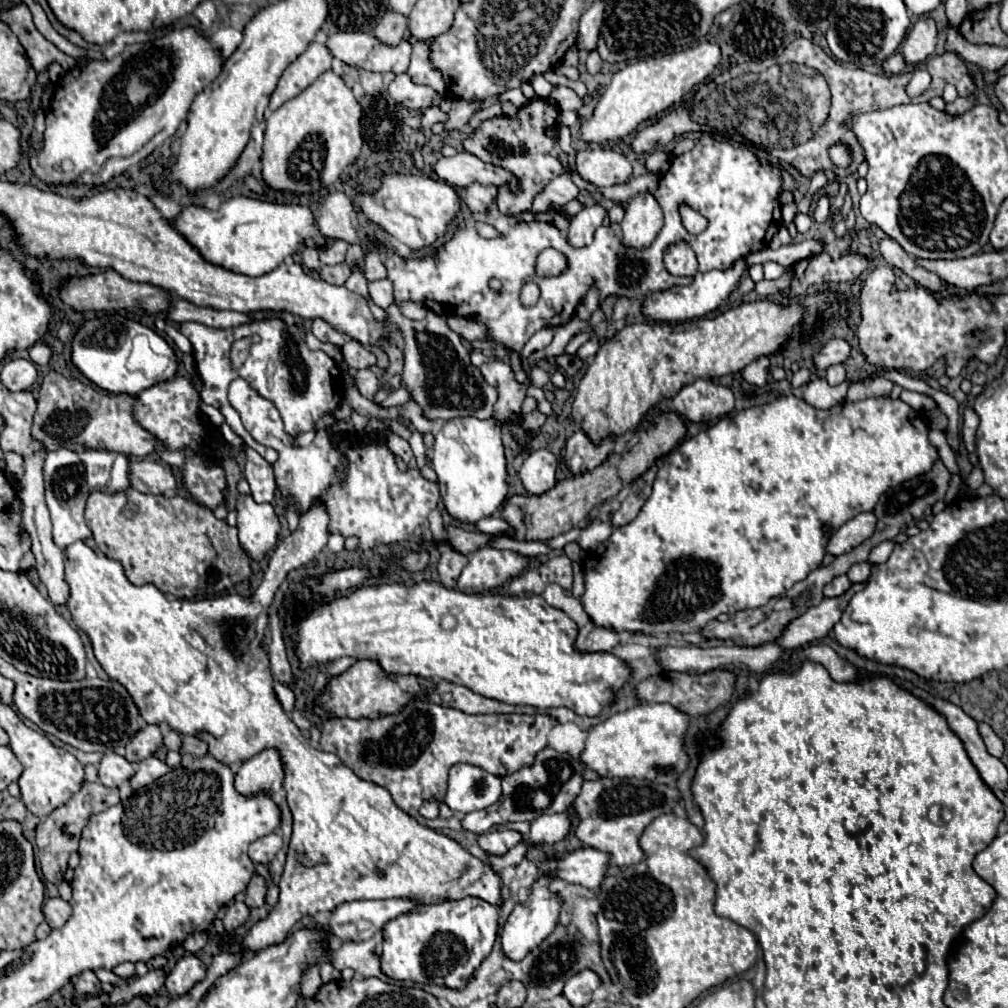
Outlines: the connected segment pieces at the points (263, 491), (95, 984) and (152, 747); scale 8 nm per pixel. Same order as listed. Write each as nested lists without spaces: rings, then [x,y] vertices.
[[[243,448],[243,450],[247,456],[245,478],[251,486],[251,496],[255,498],[255,502],[271,502],[277,490],[271,464],[265,458],[261,458],[255,450],[251,448]]]
[[[85,970],[83,974],[79,974],[73,980],[73,984],[75,984],[77,994],[81,994],[81,996],[99,996],[101,994],[101,982],[93,970]]]
[[[145,726],[127,744],[127,754],[133,756],[139,762],[139,760],[149,758],[151,754],[155,754],[161,746],[163,746],[163,736],[159,732],[159,726]]]

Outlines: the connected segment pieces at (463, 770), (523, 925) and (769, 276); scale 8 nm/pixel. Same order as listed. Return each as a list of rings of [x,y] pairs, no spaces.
[[[455,764],[449,770],[449,788],[445,804],[453,812],[473,812],[499,800],[499,778],[479,766]]]
[[[543,858],[543,862],[541,862],[541,876],[533,882],[529,898],[513,908],[513,912],[509,914],[509,918],[507,918],[505,926],[503,926],[501,944],[503,944],[503,952],[511,960],[525,958],[535,946],[539,946],[555,930],[555,926],[559,922],[559,912],[561,912],[563,900],[561,900],[561,896],[557,892],[549,890],[549,884],[555,880],[555,874],[553,874],[555,866],[557,866],[555,858]]]
[[[765,262],[763,264],[763,272],[765,272],[765,280],[775,280],[785,272],[785,268],[779,266],[777,262]]]

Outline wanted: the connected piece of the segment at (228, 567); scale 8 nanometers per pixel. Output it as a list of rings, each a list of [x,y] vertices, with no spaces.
[[[133,488],[115,494],[91,492],[87,498],[85,522],[91,528],[99,550],[107,558],[121,562],[127,580],[135,586],[155,584],[163,594],[173,594],[175,598],[201,598],[207,596],[207,592],[209,596],[215,596],[251,576],[251,558],[239,546],[237,528],[217,520],[211,510],[191,502],[191,498],[141,494]]]

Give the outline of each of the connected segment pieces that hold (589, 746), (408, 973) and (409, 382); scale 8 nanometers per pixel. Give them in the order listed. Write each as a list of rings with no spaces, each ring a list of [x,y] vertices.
[[[641,704],[625,712],[617,712],[589,730],[585,752],[579,760],[599,776],[639,778],[675,786],[675,780],[689,766],[683,740],[689,720],[689,714],[677,710],[671,704]]]
[[[461,898],[461,900],[445,900],[439,904],[419,904],[415,910],[387,922],[383,928],[383,956],[381,968],[389,978],[395,980],[413,980],[413,982],[435,982],[439,986],[463,988],[471,974],[479,968],[479,964],[489,956],[499,934],[499,912],[497,906],[481,900],[481,898]]]
[[[389,306],[387,320],[399,326],[405,340],[405,366],[401,384],[413,394],[413,400],[425,410],[427,418],[493,418],[493,404],[497,398],[495,388],[487,386],[479,368],[471,364],[469,350],[461,344],[461,336],[447,326],[447,316],[427,312],[423,320],[409,320],[399,312],[397,306]]]

